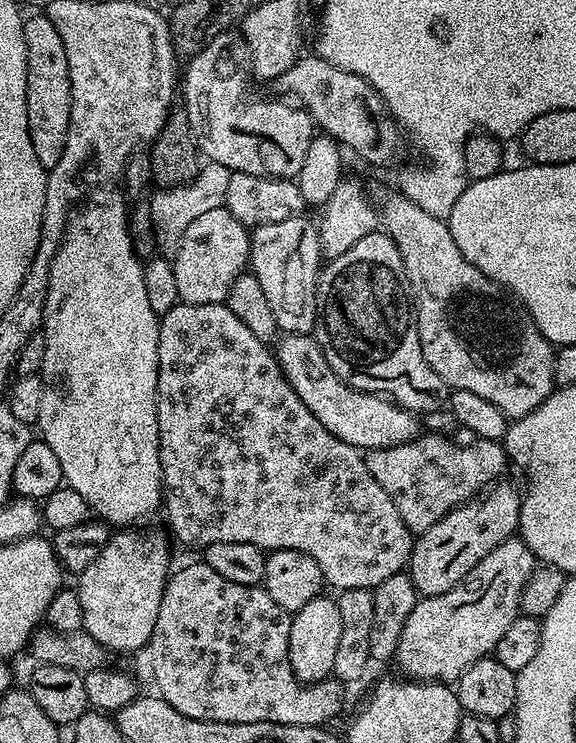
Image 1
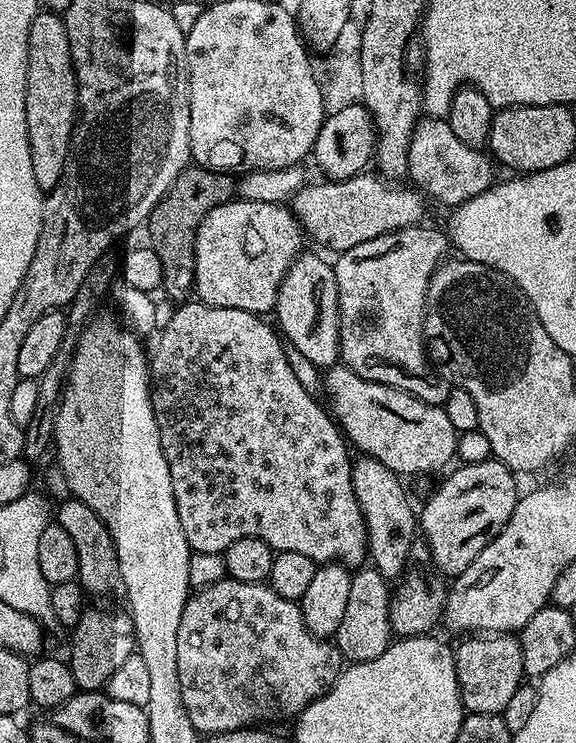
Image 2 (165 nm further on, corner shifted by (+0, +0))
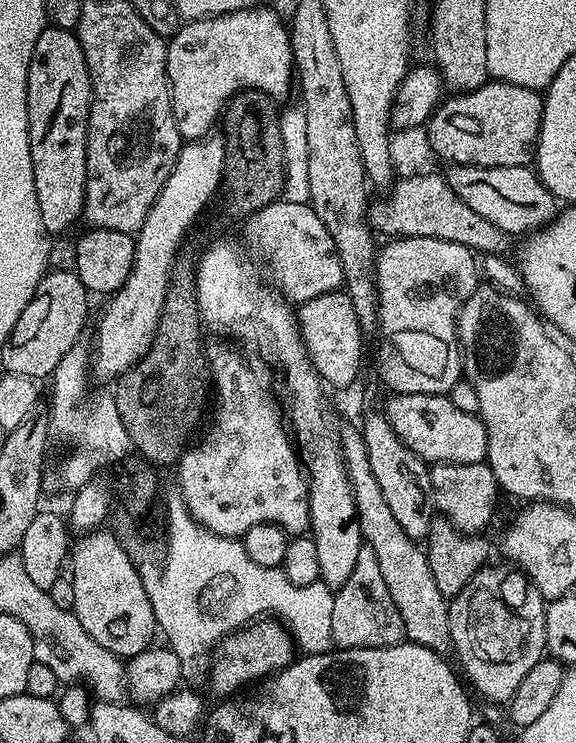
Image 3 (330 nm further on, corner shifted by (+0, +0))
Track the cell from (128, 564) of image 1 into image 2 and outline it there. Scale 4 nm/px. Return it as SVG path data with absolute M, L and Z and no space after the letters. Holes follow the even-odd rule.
M85 607L78 626L71 633L72 656L67 657L72 667L74 682L82 692L99 692L107 685L110 674L136 652L136 635L132 618L127 611L107 612L104 608Z

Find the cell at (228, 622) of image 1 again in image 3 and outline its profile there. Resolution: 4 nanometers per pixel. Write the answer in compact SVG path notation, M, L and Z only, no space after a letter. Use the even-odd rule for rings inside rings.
M275 618L253 620L251 624L238 628L224 637L210 652L210 663L206 677L206 688L216 698L237 695L241 690L280 672L291 664L298 649L292 639L292 633Z

